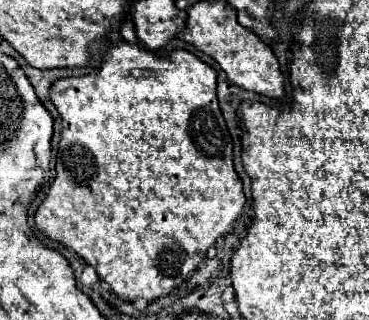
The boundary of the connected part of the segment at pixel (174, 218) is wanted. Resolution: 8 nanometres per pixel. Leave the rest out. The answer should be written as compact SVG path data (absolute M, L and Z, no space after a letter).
M127 41L109 47L109 51L103 55L103 63L93 73L83 77L61 77L49 89L49 99L57 107L63 121L57 149L57 167L55 167L57 175L47 191L47 197L35 211L35 225L49 239L55 239L65 247L71 247L77 255L81 255L97 271L99 279L105 281L115 295L127 301L135 299L155 301L159 295L167 295L173 289L177 289L185 281L185 277L189 277L189 273L197 269L201 259L205 259L207 249L215 245L219 237L231 233L235 219L243 211L245 205L243 185L233 167L233 143L225 127L223 115L219 111L215 89L217 89L215 69L199 61L193 53L177 49L161 57L141 45L131 45Z

